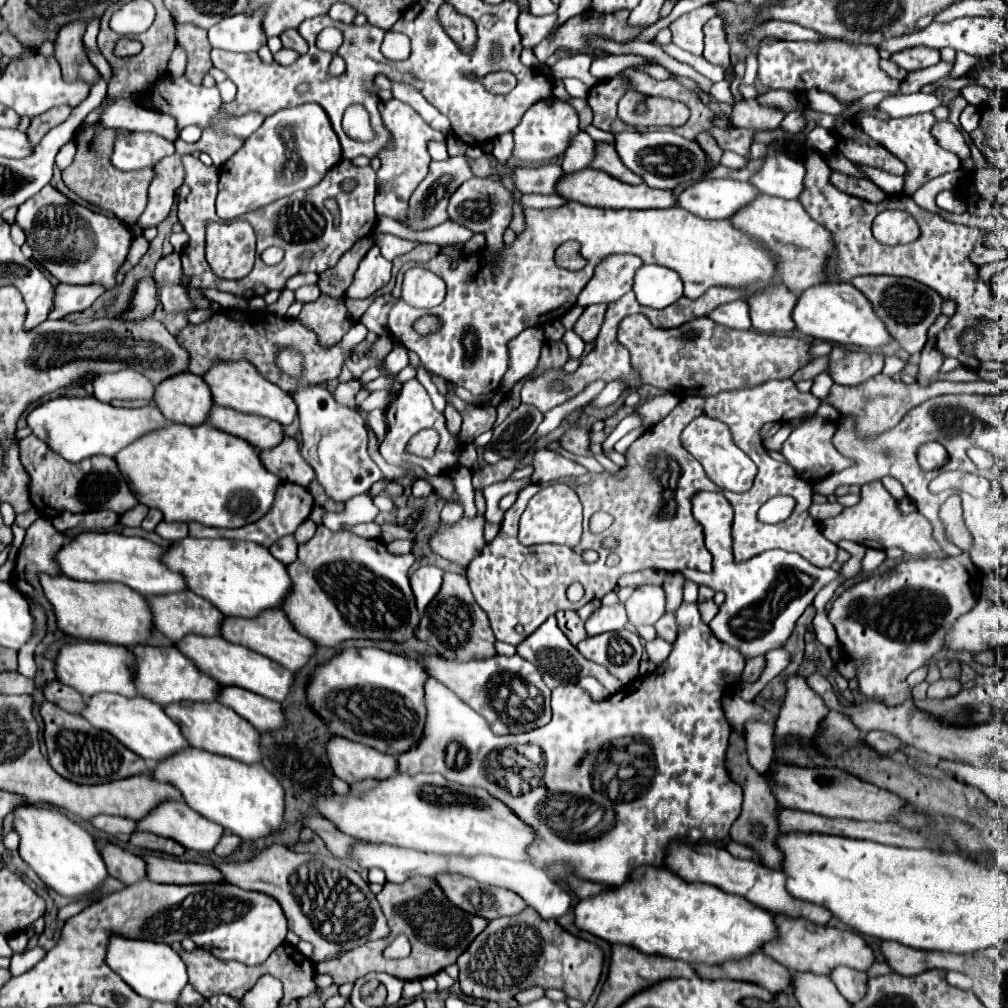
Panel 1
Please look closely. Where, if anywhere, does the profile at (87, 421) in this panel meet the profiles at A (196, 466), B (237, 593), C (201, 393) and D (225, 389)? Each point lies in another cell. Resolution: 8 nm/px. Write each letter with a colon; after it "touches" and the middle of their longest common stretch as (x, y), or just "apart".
A: touches (138, 438)
B: apart
C: touches (161, 412)
D: apart

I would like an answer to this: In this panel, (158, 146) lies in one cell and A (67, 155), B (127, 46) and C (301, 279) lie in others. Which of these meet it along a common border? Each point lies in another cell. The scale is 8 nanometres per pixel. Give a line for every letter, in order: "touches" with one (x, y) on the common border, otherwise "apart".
A: apart
B: apart
C: apart

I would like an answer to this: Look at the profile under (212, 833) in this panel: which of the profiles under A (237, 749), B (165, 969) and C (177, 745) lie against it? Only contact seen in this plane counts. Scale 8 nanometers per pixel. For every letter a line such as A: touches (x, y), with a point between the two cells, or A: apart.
A: apart
B: apart
C: apart

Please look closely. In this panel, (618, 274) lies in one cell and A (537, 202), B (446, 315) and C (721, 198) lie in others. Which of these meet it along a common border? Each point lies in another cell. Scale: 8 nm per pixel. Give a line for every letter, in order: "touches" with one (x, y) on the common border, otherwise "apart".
A: apart
B: touches (601, 260)
C: apart

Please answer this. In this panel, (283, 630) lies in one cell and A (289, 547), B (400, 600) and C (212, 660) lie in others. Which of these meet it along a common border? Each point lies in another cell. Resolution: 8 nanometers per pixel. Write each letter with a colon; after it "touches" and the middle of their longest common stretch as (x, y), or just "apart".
A: apart
B: touches (295, 627)
C: touches (257, 652)

